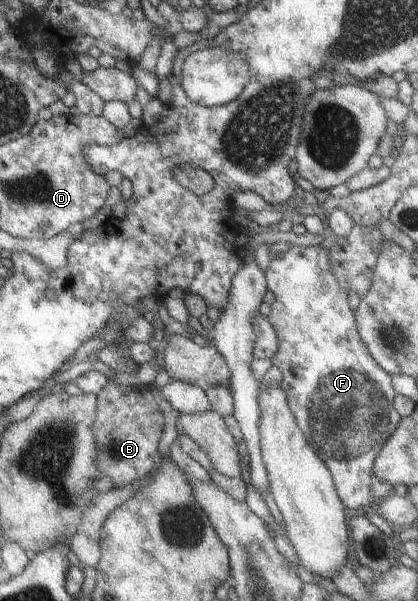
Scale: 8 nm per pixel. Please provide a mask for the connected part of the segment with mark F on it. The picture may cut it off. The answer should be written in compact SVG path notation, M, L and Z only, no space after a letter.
M327 241L308 246L292 244L288 251L269 258L266 269L262 271L266 287L274 295L266 319L277 337L277 350L269 360L272 366L281 371L279 387L288 397L288 407L294 415L294 421L306 437L308 445L322 458L340 503L345 509L369 510L372 503L375 503L368 491L373 480L370 473L372 461L394 431L400 415L391 407L395 394L391 375L376 365L358 337L354 314L348 307L346 293L338 287L330 271L332 263L328 259L326 244Z

